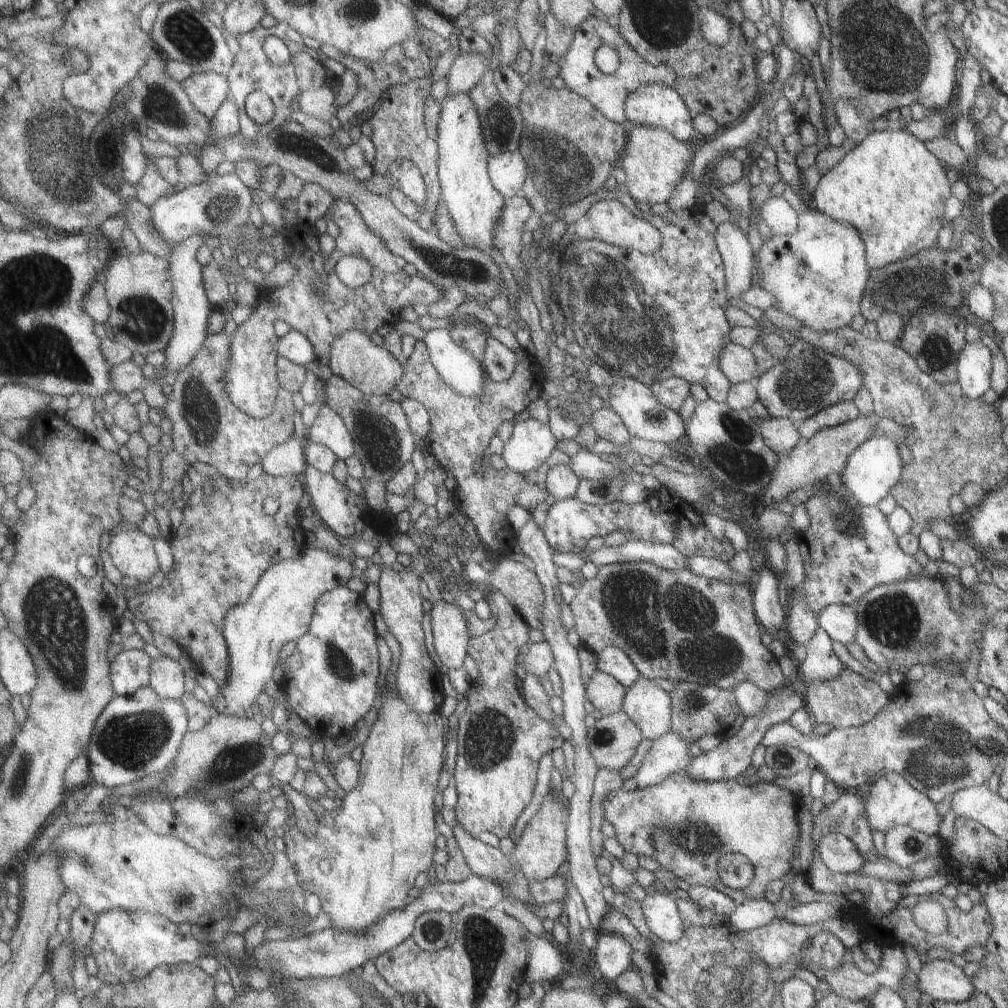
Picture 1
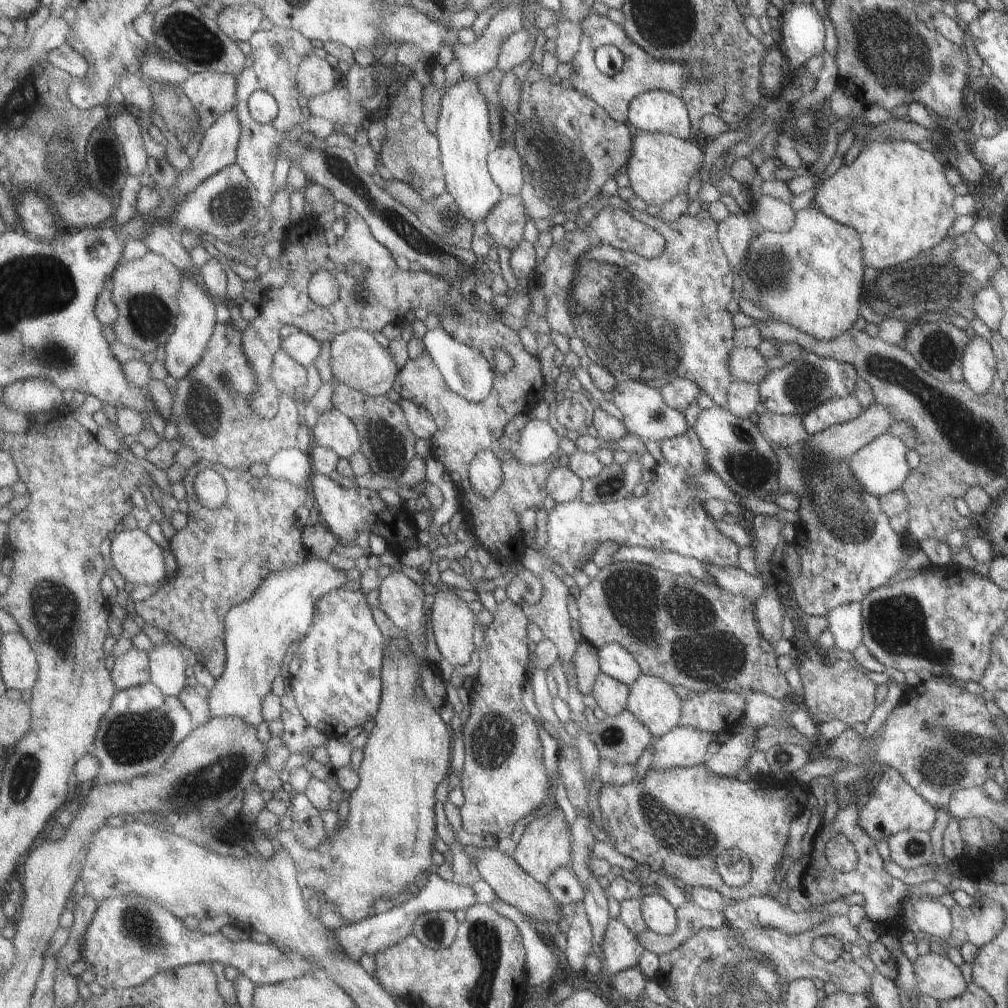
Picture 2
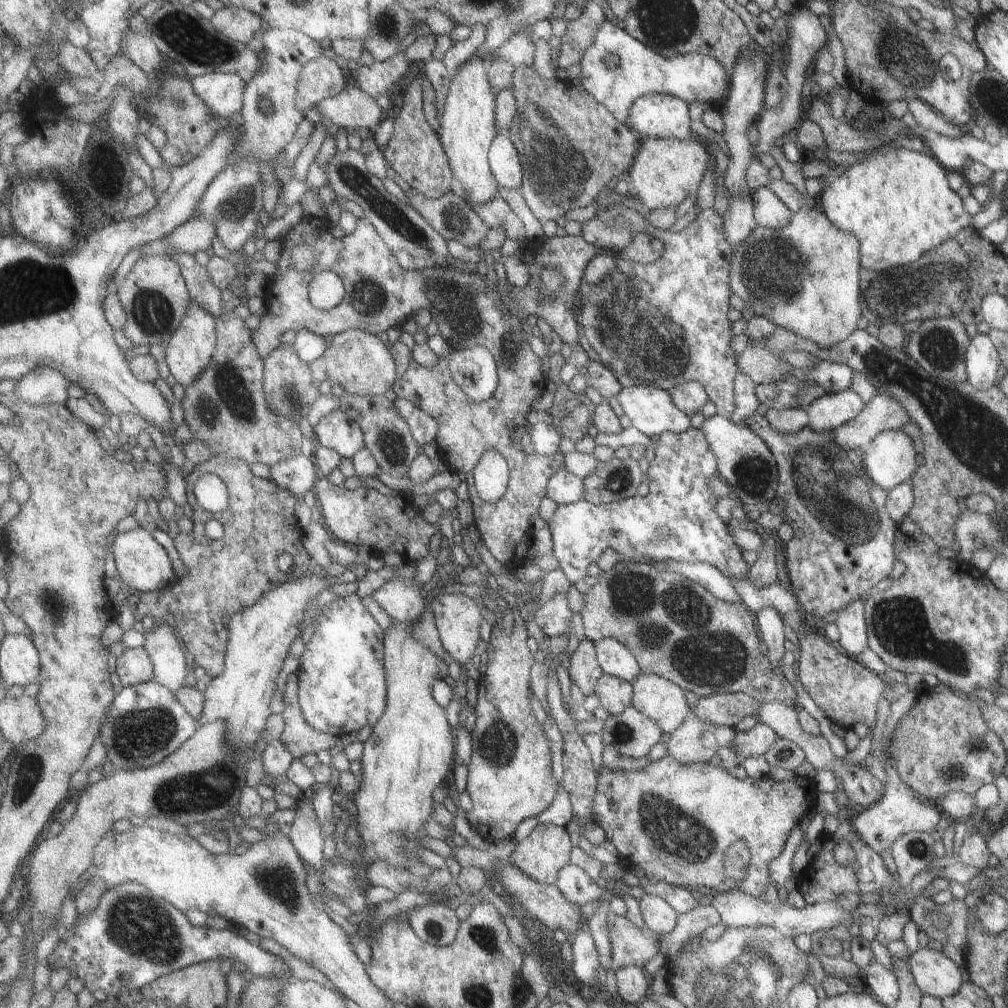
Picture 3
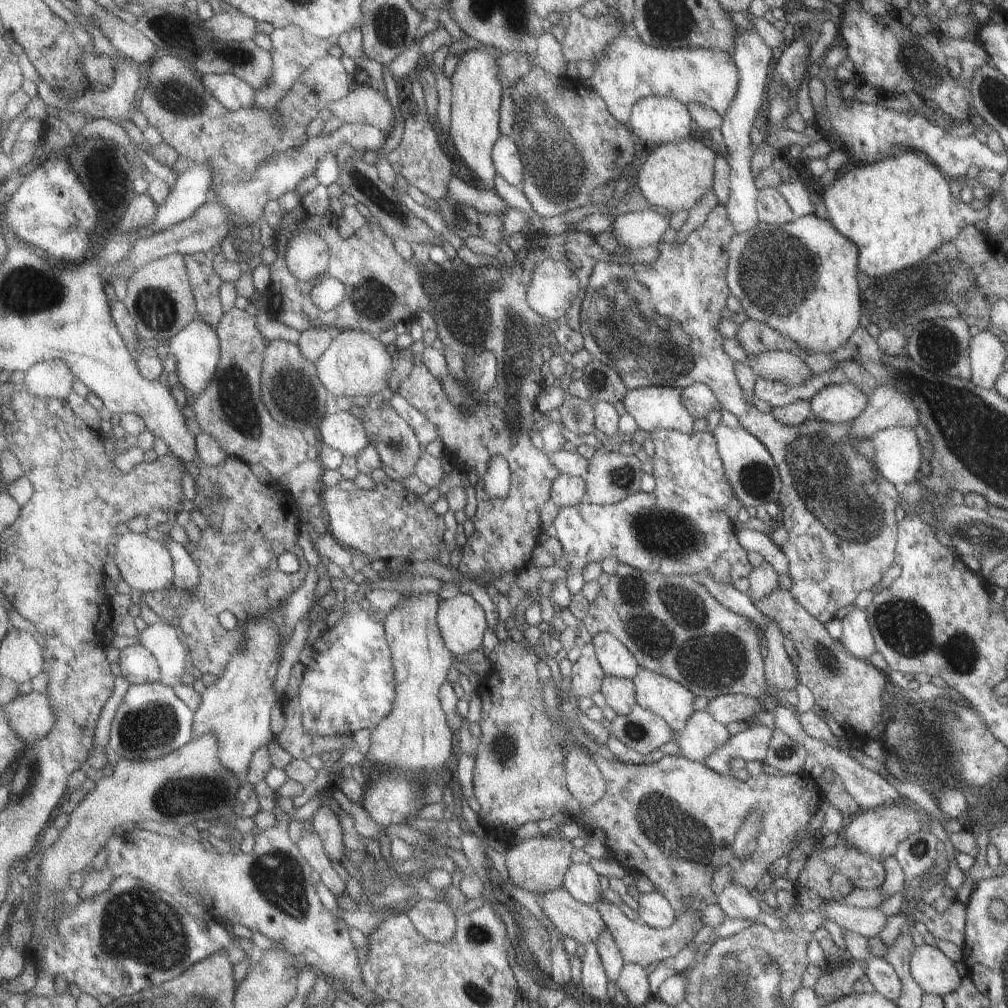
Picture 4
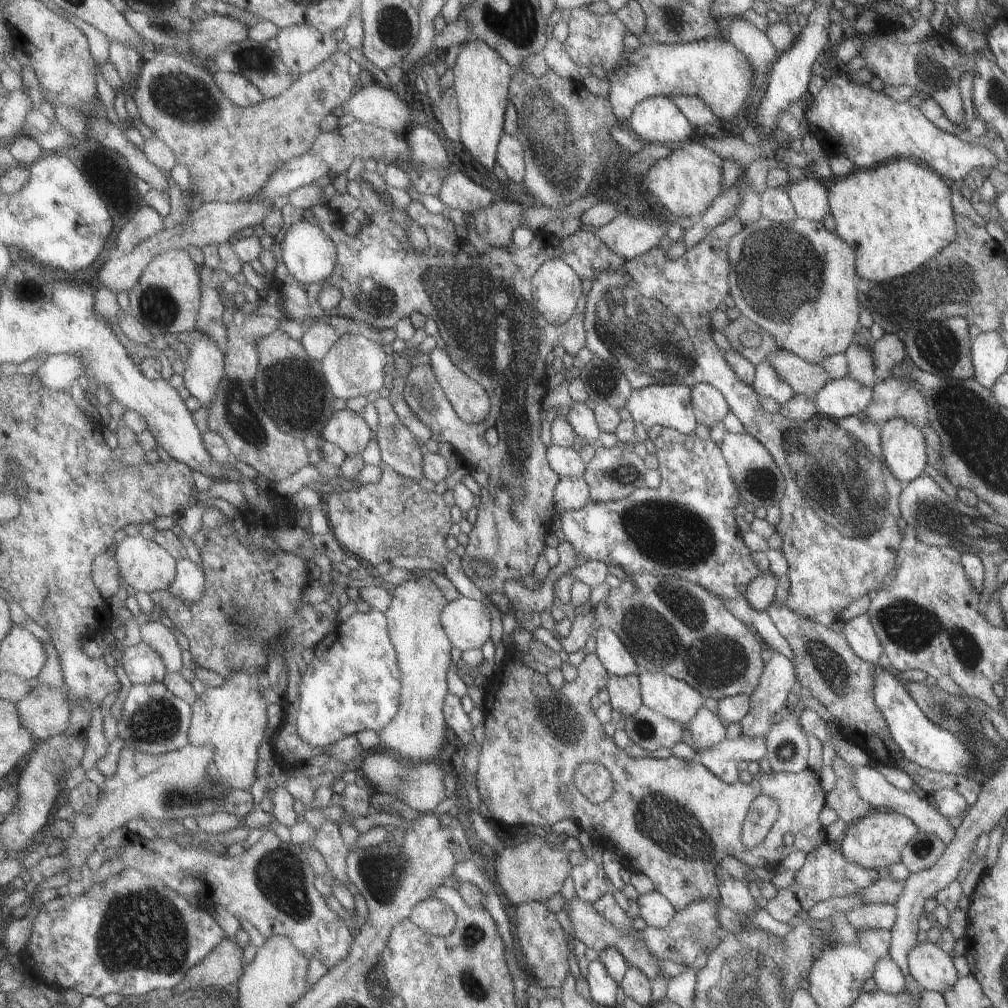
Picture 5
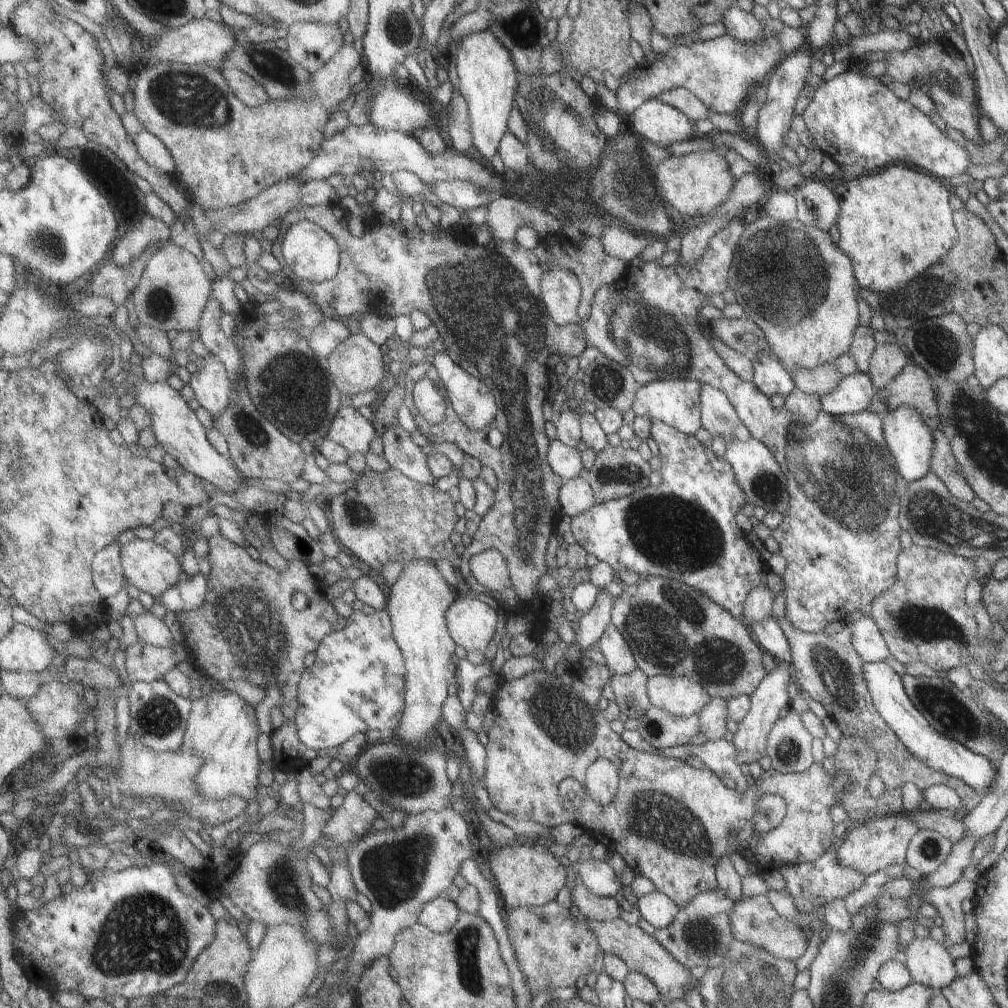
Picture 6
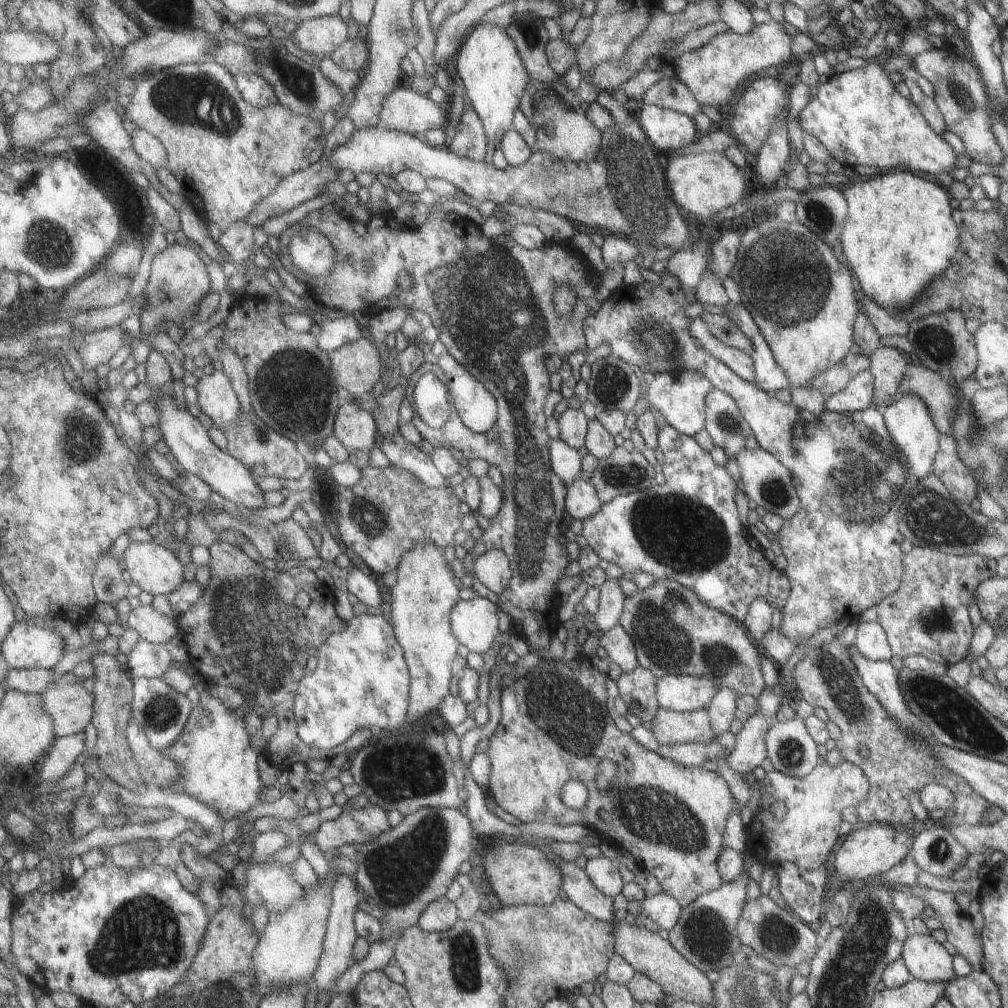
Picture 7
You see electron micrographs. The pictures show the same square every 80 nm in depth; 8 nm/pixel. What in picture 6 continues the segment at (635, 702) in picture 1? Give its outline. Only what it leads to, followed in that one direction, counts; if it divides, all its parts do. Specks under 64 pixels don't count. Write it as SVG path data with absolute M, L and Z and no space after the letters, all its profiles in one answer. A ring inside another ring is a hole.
M650 675L648 693L653 707L682 717L700 713L713 699L700 682L671 675Z

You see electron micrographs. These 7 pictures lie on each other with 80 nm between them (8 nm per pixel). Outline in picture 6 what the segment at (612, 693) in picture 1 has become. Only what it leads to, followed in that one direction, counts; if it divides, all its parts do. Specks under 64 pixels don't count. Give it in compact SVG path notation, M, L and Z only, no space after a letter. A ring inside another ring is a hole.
M637 668L629 674L614 673L610 680L614 700L627 717L639 720L652 706L648 693L650 675Z

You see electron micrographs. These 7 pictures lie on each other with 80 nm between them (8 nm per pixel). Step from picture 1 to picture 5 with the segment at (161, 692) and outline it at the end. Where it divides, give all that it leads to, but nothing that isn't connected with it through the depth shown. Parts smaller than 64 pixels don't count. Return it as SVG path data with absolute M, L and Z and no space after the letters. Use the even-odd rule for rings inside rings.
M151 620L139 625L139 630L141 640L161 655L169 673L179 672L188 663L188 655L181 651L177 636L169 626Z

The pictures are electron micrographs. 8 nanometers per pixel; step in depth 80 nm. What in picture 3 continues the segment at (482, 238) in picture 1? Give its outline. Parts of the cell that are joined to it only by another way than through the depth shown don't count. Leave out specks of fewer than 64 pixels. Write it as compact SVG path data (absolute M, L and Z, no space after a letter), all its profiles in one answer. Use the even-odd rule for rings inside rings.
M470 58L453 76L450 89L443 104L441 125L437 131L443 146L445 156L451 166L454 189L471 208L477 204L487 204L500 194L500 186L493 176L489 164L489 152L497 139L497 124L495 124L495 100L497 94L489 82L489 68L492 62Z

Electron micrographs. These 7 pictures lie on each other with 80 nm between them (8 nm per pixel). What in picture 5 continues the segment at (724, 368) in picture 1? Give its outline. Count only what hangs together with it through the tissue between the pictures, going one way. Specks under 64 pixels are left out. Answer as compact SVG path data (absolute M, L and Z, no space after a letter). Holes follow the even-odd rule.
M774 350L765 360L791 386L793 394L813 396L831 378L820 363L808 363L794 354Z

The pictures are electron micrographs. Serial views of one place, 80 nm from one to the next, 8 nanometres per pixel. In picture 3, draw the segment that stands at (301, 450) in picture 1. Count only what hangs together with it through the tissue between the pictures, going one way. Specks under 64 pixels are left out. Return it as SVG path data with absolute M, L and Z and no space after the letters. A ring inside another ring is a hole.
M293 454L270 467L271 479L282 488L305 495L321 477L314 456Z

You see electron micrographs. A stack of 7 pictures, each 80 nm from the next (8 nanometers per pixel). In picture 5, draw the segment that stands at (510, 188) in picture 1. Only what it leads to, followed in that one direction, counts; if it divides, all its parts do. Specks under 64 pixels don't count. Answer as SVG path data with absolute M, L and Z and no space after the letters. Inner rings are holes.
M504 133L498 146L497 160L507 174L507 181L520 188L525 178L525 148L521 140Z

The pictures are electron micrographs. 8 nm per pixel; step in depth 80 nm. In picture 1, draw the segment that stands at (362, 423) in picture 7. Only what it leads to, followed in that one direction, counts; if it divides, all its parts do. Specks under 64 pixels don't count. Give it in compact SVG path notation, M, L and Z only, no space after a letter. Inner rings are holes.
M321 407L310 428L306 429L306 440L321 444L336 453L339 460L352 458L356 452L355 434L335 410Z

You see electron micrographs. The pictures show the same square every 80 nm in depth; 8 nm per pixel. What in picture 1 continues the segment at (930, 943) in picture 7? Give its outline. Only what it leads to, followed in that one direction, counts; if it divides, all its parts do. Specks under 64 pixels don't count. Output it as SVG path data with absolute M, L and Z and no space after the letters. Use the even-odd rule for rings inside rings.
M929 960L924 962L917 972L917 982L919 982L919 990L921 993L927 994L932 1001L941 1002L963 1002L973 994L973 984L961 967L956 966L949 960Z

